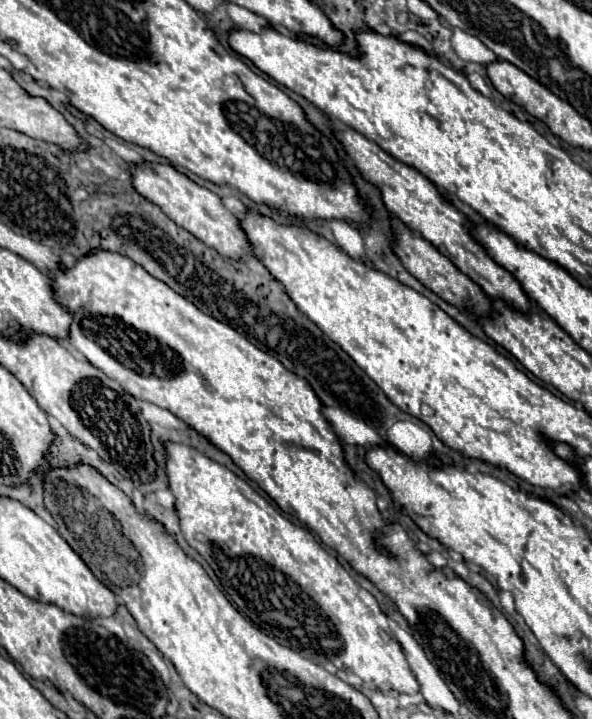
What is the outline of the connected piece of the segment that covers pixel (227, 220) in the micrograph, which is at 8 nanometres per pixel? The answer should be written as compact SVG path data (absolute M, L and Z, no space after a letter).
M142 162L132 166L132 186L134 190L154 202L156 206L162 208L162 212L174 220L178 226L194 234L198 240L202 240L206 246L216 248L220 254L230 256L230 258L240 258L240 256L252 256L250 246L246 242L246 236L242 228L238 226L238 218L224 208L222 200L212 194L208 188L198 186L192 182L186 174L174 170L170 164L152 164L152 162Z

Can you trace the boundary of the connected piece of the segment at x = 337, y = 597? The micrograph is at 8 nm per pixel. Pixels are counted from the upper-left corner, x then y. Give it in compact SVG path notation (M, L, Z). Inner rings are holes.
M164 442L162 446L166 450L168 486L176 498L182 534L212 566L230 600L244 616L282 644L302 652L302 656L328 660L338 670L352 672L364 682L374 682L380 690L396 688L406 694L416 694L420 690L376 598L352 580L338 558L322 548L310 530L284 518L266 498L252 490L246 480L238 478L226 466L210 460L204 452L178 442Z

